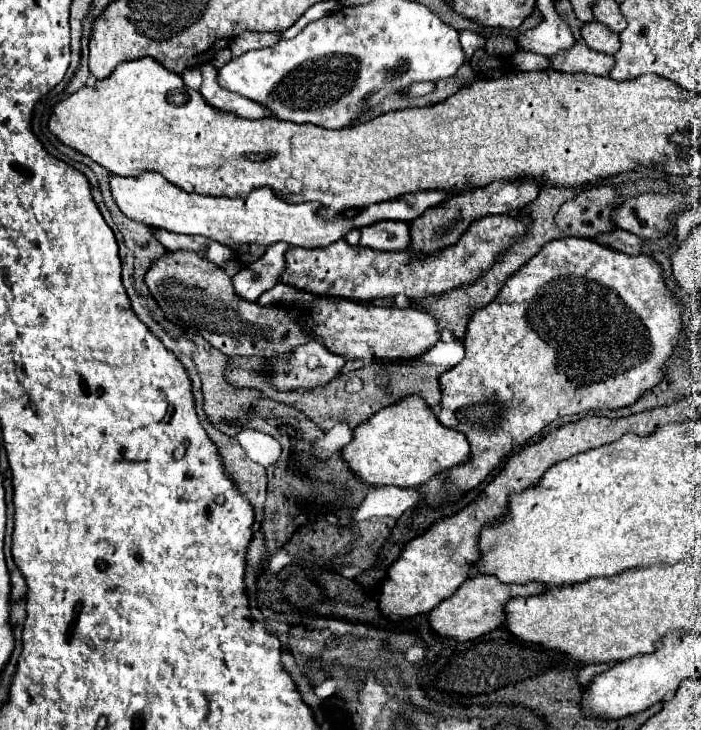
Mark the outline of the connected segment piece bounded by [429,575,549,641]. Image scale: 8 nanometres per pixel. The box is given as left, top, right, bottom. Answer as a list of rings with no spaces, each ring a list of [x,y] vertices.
[[[475,575],[465,585],[461,585],[453,597],[441,601],[437,609],[429,613],[429,623],[441,637],[453,637],[459,641],[477,639],[481,635],[491,633],[493,629],[501,627],[507,621],[507,613],[505,613],[507,601],[523,595],[539,595],[539,593],[545,593],[547,589],[549,587],[543,583],[507,585],[507,583],[501,583],[495,575]]]

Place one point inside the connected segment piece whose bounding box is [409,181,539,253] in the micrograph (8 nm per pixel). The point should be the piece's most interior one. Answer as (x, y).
(442, 225)

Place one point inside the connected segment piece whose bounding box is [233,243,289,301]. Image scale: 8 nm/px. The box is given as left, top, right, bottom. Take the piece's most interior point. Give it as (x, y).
(251, 282)

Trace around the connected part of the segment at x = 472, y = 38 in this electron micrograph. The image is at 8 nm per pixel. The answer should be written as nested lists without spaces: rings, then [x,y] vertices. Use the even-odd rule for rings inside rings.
[[[459,31],[459,35],[461,35],[461,47],[463,47],[463,53],[471,59],[477,51],[481,51],[481,49],[485,49],[485,45],[487,45],[487,37],[483,37],[481,33],[477,33],[477,31]]]

